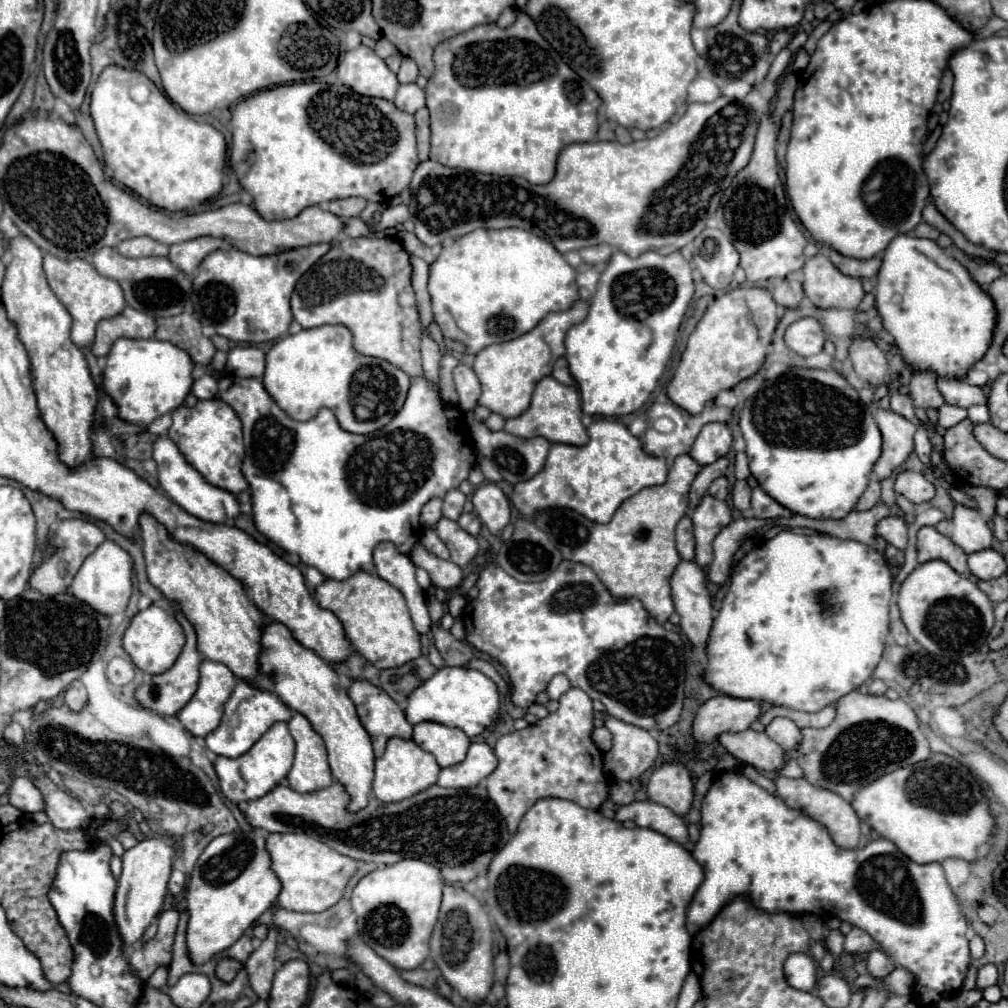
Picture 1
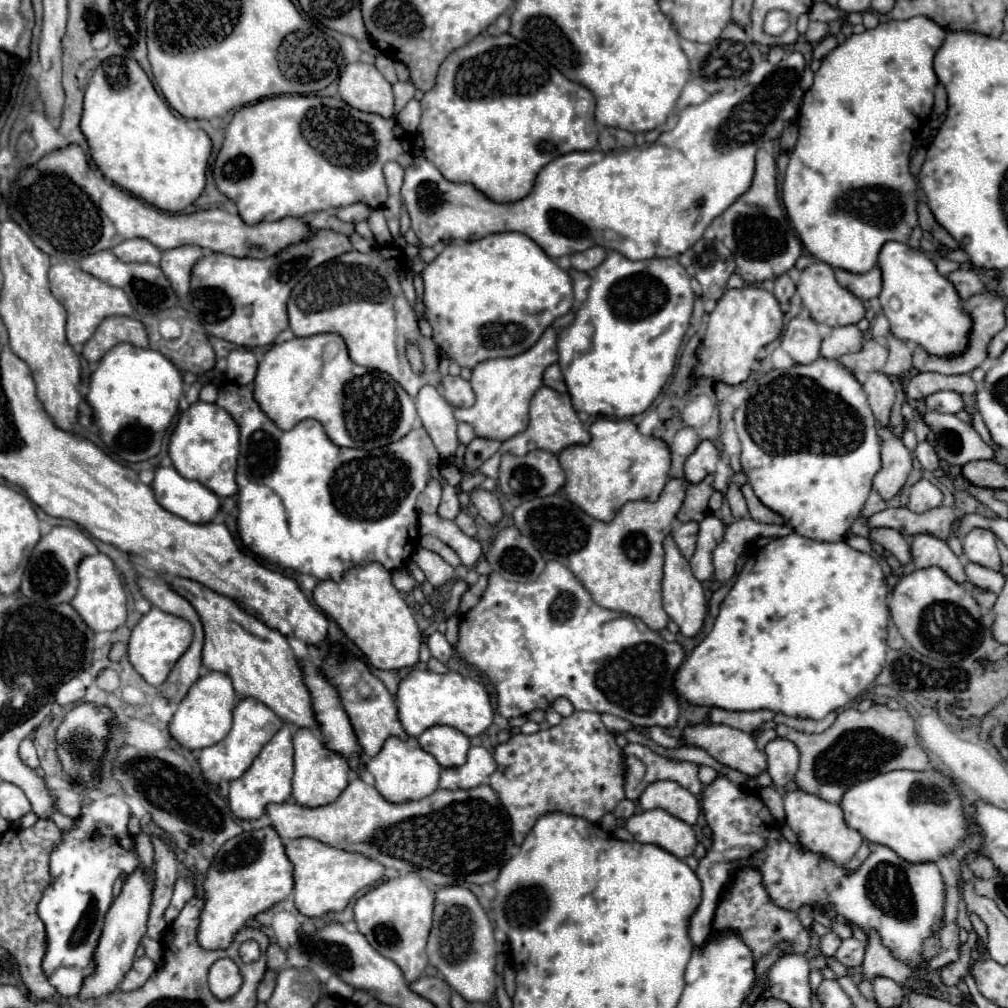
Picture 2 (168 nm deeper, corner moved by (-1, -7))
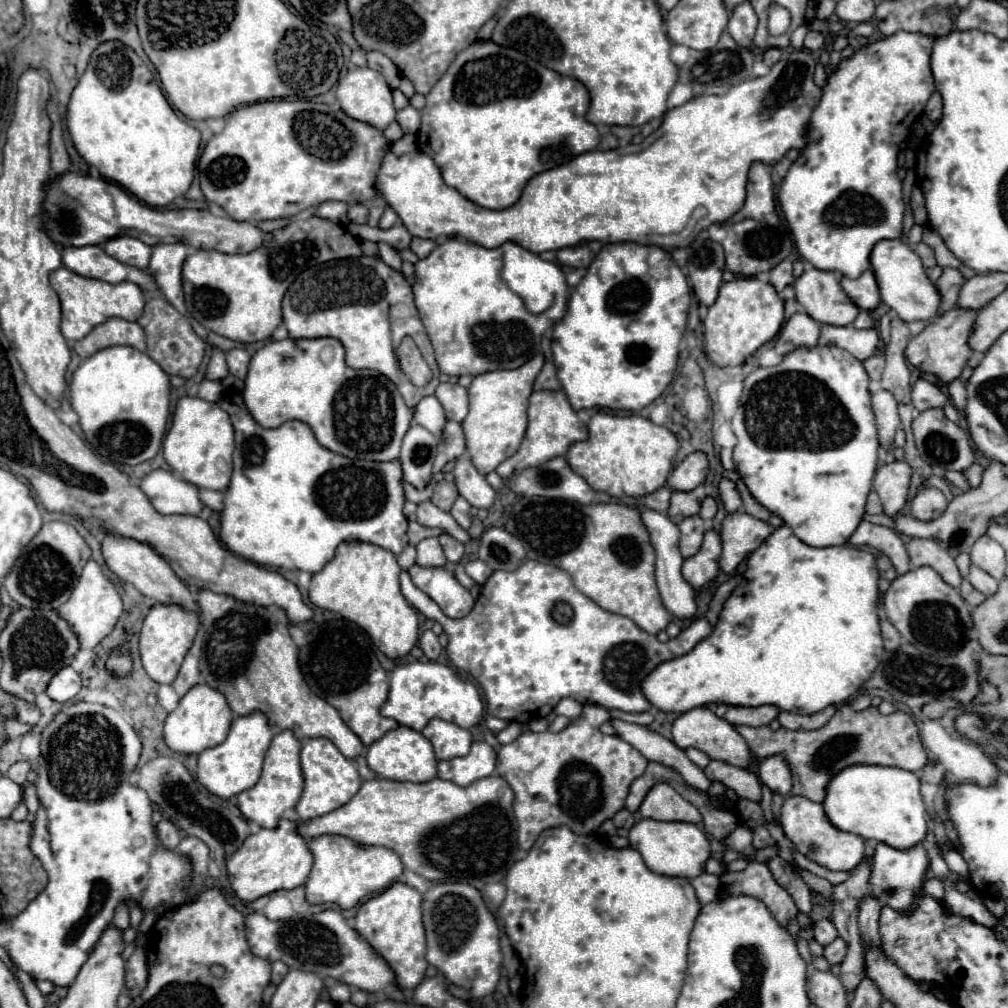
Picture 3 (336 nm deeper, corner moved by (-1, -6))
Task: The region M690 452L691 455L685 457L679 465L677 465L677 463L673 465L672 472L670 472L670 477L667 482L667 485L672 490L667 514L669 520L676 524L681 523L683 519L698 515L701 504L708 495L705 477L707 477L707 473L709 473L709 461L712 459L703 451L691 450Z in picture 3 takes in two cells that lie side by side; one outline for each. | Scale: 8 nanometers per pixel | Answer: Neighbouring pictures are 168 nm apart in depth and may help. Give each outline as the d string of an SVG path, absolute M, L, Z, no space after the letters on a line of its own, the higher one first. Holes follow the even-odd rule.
M691 450L690 452L691 455L685 457L679 465L677 465L677 463L673 465L667 482L667 485L672 491L692 491L695 487L698 487L698 485L707 483L705 477L707 477L707 473L709 473L709 461L712 460L711 457L703 451Z
M702 484L692 491L672 491L668 517L671 522L679 524L683 519L698 515L701 504L707 498L707 485Z

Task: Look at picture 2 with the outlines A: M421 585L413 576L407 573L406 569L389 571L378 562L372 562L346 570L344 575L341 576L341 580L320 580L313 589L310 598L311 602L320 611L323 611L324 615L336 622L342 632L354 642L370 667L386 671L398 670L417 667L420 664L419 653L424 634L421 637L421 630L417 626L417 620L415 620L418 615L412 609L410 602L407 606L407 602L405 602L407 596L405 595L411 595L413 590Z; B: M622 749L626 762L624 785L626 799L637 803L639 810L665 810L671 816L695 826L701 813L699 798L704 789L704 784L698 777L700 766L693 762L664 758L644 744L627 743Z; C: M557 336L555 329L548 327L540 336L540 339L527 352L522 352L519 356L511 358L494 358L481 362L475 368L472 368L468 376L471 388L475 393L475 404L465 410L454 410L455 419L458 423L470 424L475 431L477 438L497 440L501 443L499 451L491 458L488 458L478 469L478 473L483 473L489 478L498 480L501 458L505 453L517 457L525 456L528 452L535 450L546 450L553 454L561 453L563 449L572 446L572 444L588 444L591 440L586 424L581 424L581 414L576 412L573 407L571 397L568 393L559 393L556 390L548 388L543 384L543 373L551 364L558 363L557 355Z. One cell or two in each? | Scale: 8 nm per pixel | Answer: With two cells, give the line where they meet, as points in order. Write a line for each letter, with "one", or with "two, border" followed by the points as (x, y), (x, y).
A: two, border (392, 571), (392, 583), (405, 594)
B: two, border (698, 798), (676, 781), (662, 779), (653, 781), (640, 794), (637, 802)
C: two, border (543, 384), (530, 398), (528, 405), (529, 419), (525, 429), (501, 443)

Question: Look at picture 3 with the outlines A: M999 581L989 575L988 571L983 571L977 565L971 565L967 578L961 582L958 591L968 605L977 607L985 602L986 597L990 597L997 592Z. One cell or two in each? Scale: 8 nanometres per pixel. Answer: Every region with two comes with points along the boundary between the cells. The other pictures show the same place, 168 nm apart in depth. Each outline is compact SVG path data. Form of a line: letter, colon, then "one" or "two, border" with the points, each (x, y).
A: two, border (965, 579), (976, 588), (986, 596)

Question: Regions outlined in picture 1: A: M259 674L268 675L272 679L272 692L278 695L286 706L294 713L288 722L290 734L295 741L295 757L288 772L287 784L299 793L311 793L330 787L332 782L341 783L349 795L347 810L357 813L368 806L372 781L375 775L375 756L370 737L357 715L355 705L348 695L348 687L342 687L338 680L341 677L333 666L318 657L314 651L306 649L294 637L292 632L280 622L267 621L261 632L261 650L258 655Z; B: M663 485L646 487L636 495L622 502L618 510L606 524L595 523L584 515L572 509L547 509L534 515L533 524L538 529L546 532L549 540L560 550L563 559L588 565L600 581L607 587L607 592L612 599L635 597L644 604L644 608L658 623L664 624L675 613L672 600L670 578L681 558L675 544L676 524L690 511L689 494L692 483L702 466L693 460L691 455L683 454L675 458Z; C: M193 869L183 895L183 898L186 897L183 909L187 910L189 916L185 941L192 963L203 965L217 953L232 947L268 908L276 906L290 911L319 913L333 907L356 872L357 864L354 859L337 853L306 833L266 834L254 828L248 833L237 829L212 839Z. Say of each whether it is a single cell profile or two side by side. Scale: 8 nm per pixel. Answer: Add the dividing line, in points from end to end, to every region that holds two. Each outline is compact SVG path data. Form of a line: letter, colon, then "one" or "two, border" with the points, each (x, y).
A: two, border (294, 713), (296, 711), (300, 712), (322, 739), (326, 749), (327, 762), (334, 780)
B: one
C: two, border (266, 834), (264, 846), (270, 859), (270, 868), (280, 884), (273, 905)

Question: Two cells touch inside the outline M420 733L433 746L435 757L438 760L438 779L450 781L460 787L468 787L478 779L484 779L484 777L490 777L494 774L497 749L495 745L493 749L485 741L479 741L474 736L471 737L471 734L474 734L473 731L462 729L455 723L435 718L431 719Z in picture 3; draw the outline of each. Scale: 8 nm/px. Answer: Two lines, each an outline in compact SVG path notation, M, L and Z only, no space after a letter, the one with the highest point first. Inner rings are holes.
M438 718L431 719L420 733L431 742L438 761L465 757L475 740L473 731Z
M475 738L468 755L465 755L465 757L438 761L437 778L450 781L460 787L468 787L468 785L477 782L478 779L484 779L484 777L490 777L494 774L496 768L496 752L497 749L495 745L493 749L493 747L487 745L485 741L479 741L478 738Z

